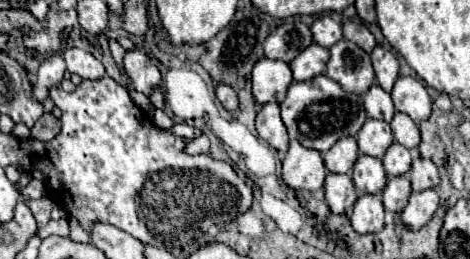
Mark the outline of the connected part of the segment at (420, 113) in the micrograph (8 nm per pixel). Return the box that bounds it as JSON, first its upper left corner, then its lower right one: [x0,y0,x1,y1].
[391,75,433,123]

